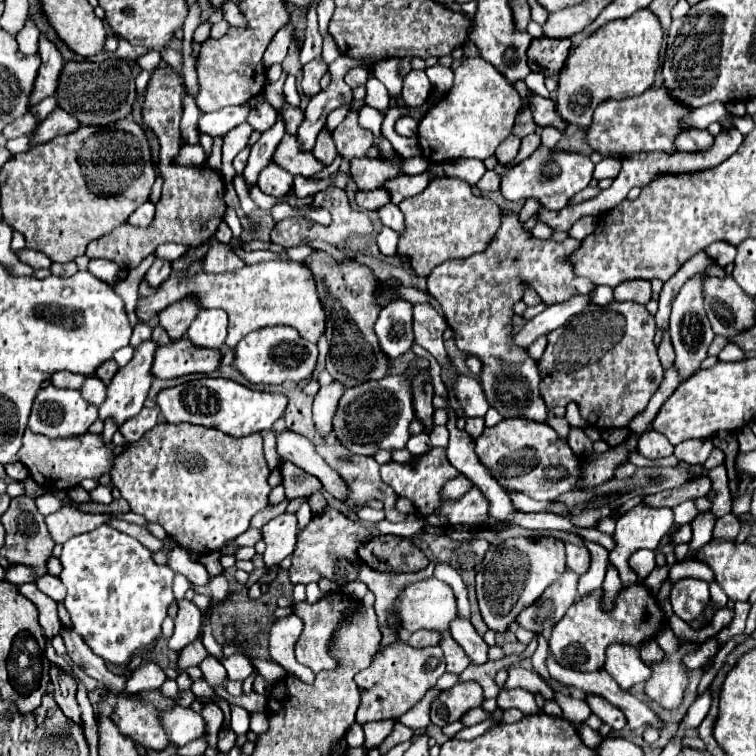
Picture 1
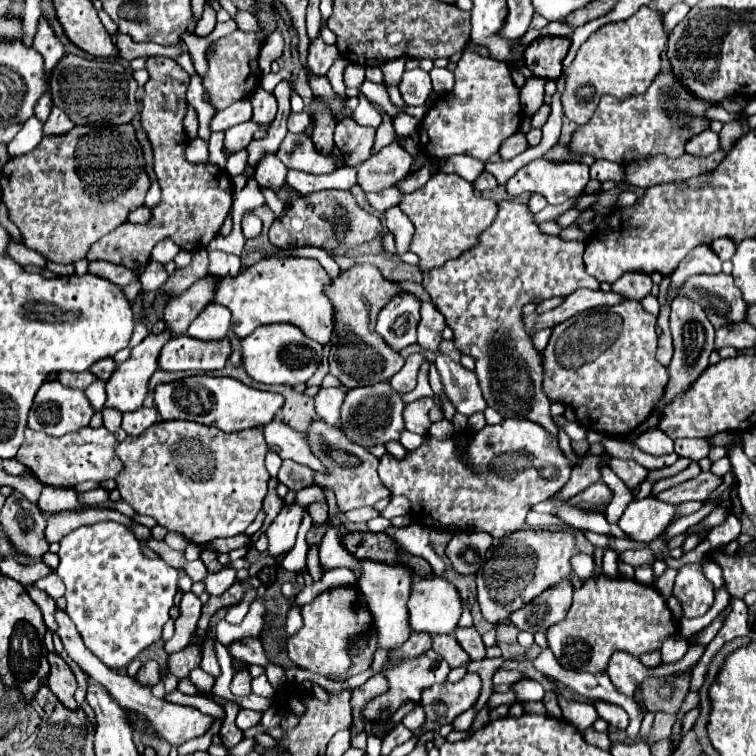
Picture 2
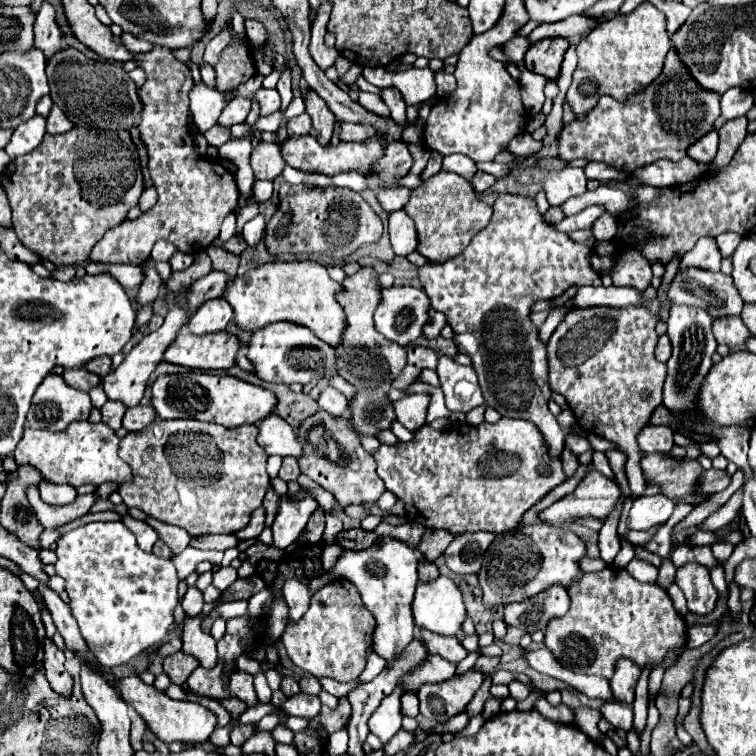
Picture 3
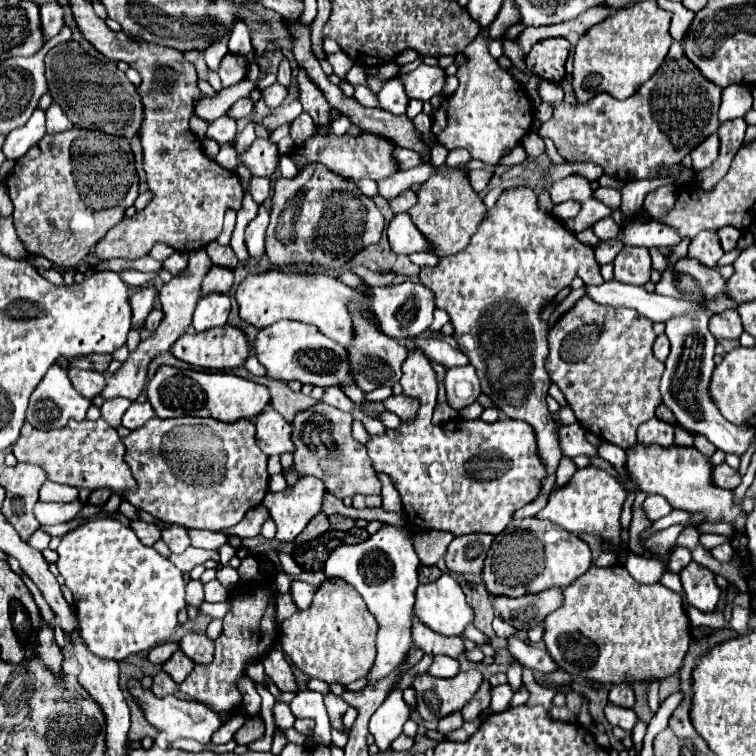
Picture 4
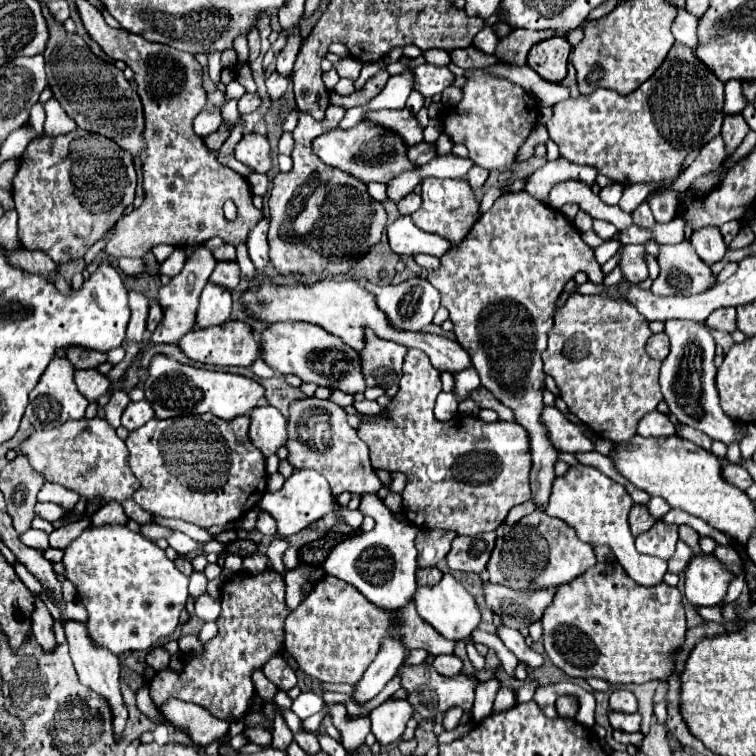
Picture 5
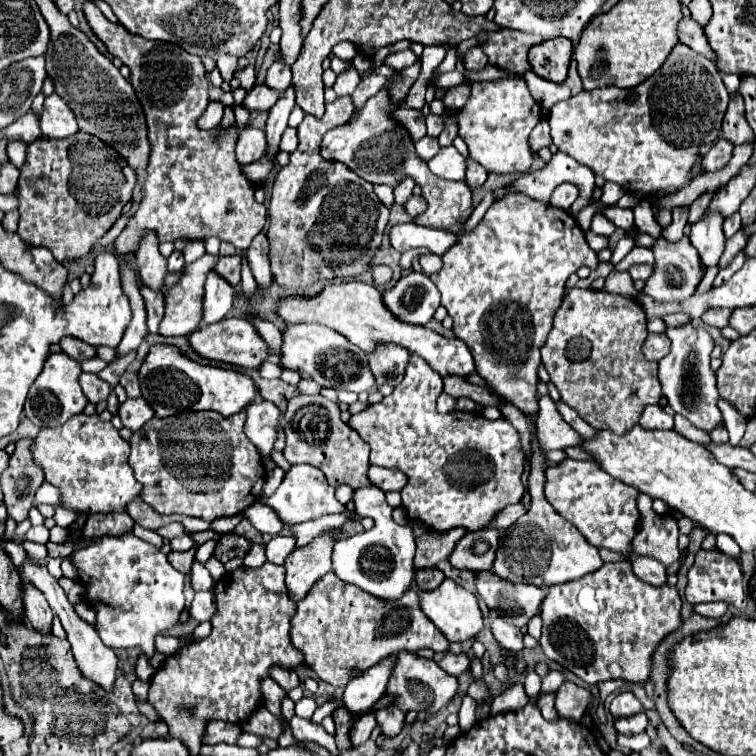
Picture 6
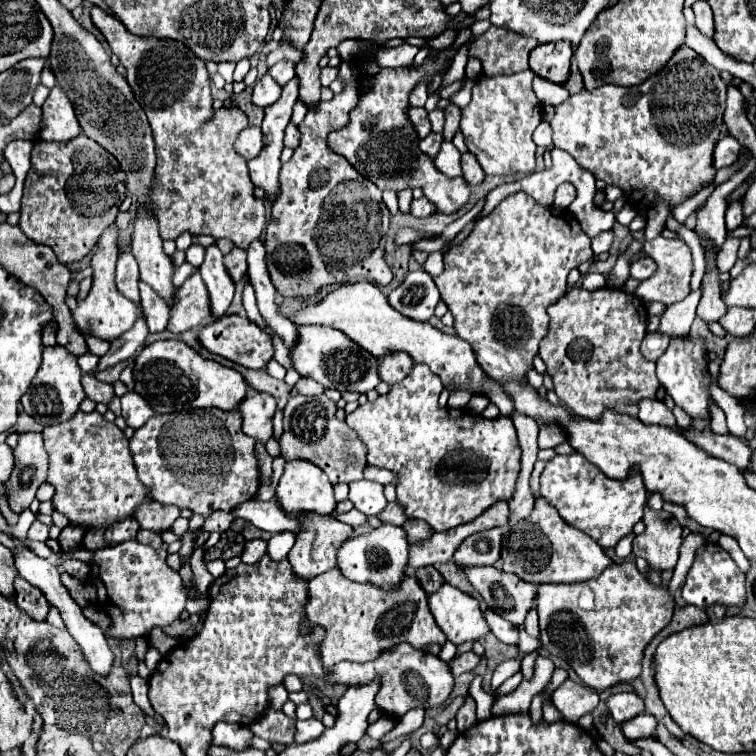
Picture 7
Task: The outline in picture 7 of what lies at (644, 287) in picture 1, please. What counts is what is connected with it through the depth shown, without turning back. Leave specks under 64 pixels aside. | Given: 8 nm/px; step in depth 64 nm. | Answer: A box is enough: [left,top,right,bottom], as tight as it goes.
[630,258,656,280]

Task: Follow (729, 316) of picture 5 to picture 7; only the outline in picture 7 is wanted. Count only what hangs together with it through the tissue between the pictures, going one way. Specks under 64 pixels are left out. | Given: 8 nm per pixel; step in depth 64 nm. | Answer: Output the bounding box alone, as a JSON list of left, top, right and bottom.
[698,260,726,322]

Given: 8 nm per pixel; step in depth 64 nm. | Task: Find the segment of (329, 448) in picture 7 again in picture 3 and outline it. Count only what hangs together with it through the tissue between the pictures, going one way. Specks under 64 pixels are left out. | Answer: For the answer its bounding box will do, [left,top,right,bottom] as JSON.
[298,410,386,508]

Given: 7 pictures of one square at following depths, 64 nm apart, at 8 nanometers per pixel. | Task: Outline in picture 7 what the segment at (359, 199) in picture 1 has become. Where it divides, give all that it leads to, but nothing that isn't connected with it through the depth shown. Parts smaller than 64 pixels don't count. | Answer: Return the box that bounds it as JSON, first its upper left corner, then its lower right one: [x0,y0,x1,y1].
[410,198,434,218]

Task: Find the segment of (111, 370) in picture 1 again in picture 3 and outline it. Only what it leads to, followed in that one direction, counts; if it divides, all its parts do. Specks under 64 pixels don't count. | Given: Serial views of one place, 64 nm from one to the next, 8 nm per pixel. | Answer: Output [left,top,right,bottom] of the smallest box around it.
[84,356,112,378]

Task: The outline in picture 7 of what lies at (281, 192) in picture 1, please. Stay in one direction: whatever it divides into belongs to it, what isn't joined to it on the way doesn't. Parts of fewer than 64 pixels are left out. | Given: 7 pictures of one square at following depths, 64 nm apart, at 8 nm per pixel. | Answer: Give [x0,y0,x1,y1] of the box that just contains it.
[234,126,264,160]

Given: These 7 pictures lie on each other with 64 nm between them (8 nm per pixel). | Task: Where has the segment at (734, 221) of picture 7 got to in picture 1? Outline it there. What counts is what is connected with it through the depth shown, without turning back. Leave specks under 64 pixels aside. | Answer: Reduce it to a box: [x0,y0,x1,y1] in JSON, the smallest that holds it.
[704,242,736,268]

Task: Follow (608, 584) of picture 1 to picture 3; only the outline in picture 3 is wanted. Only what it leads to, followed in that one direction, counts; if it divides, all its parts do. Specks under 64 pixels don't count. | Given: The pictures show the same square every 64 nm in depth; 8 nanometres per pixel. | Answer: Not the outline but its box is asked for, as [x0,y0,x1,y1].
[598,520,620,566]

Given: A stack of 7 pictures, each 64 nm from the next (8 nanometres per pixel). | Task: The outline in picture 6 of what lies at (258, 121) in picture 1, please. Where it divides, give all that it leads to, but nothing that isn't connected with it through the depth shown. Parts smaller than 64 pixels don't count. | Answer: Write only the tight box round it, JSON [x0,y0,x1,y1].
[266,62,292,92]

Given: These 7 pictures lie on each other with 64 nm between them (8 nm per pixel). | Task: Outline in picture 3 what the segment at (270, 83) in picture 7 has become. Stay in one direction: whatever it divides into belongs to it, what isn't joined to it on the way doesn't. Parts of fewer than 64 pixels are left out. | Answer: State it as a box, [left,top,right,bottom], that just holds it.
[218,96,250,126]

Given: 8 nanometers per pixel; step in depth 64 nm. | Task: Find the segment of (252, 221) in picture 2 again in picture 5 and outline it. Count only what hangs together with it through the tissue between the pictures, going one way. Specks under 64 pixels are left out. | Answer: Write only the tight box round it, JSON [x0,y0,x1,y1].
[246,216,270,270]

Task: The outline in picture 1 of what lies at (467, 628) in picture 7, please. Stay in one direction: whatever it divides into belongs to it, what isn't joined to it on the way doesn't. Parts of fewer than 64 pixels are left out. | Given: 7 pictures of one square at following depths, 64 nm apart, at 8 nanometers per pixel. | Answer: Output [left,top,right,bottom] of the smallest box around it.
[396,578,458,632]

